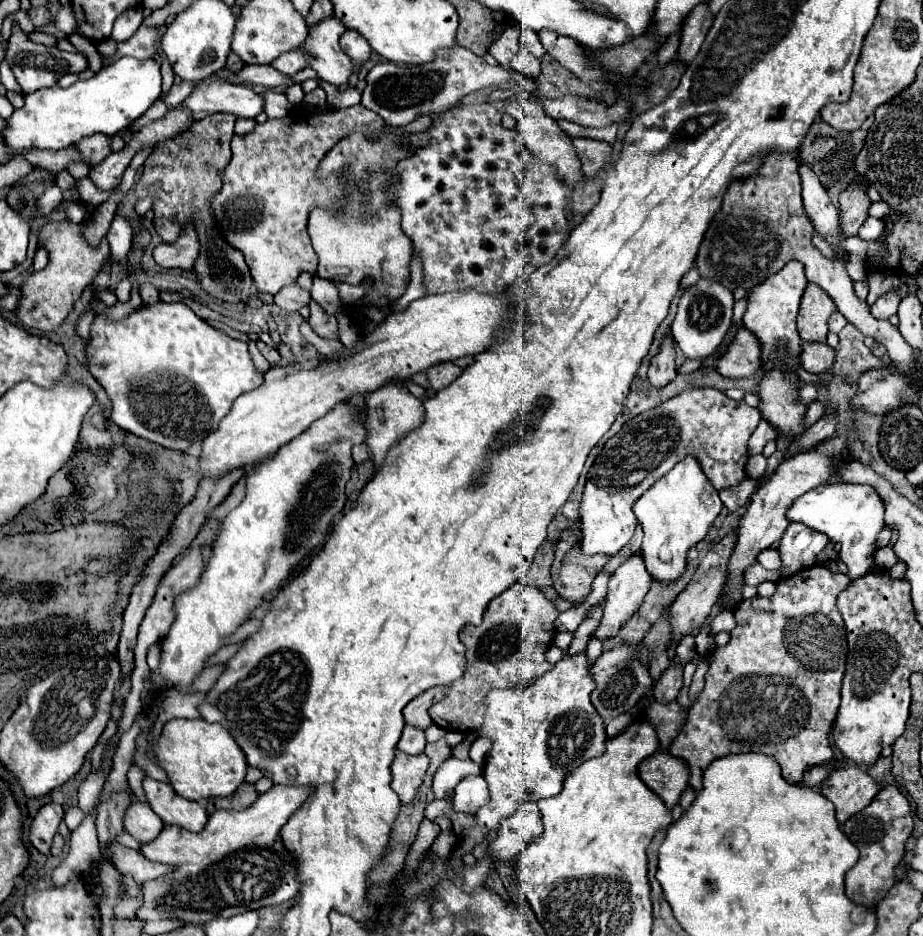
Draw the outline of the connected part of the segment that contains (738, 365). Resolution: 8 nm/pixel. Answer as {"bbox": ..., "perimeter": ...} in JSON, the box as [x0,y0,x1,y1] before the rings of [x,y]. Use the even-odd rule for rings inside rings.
{"bbox":[717,328,761,378],"perimeter":[[[739,328],[733,342],[717,362],[717,372],[727,378],[749,378],[761,374],[761,348],[755,336]]]}

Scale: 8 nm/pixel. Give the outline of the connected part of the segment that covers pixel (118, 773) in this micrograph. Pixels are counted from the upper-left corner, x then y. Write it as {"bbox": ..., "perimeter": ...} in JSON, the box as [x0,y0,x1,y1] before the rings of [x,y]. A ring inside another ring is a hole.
{"bbox":[109,721,141,786],"perimeter":[[[136,721],[129,730],[121,736],[121,744],[118,745],[116,753],[113,757],[113,767],[111,778],[109,778],[109,786],[121,786],[123,782],[127,782],[127,773],[132,765],[133,746],[135,746],[135,738],[139,736],[141,729]]]}

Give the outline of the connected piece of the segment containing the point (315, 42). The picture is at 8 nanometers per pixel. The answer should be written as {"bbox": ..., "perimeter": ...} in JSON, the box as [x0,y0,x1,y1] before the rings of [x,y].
{"bbox":[299,18,355,84],"perimeter":[[[323,18],[307,30],[307,42],[303,42],[299,48],[307,52],[309,66],[321,80],[329,84],[347,84],[355,66],[339,46],[339,38],[345,32],[345,26],[335,18]]]}

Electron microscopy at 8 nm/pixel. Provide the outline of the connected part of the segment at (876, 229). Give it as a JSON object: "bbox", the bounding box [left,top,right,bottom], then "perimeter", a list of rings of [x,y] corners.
{"bbox":[857,218,883,242],"perimeter":[[[867,218],[861,224],[861,228],[857,232],[857,238],[865,240],[865,242],[871,242],[871,240],[875,240],[881,234],[881,230],[883,230],[883,220],[879,220],[879,218]]]}

